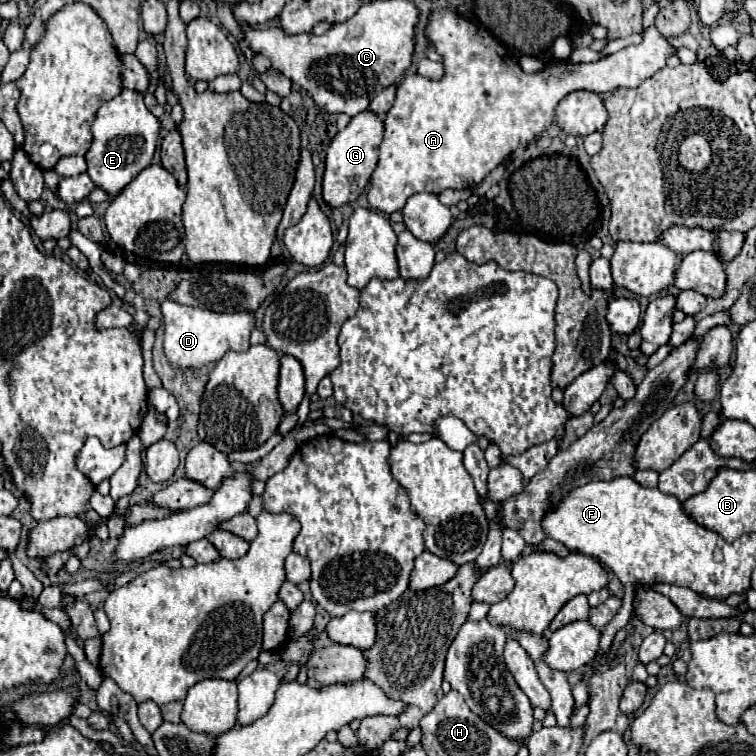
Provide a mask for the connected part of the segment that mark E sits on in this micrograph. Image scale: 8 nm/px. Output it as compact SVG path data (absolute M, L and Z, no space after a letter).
M124 88L116 98L104 102L92 124L92 146L86 152L86 174L96 188L102 188L106 194L120 194L146 166L150 166L156 142L160 136L158 118L144 106L142 94L136 90Z

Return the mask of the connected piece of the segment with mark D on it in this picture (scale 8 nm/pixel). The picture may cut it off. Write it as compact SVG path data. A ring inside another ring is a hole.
M164 300L160 304L160 312L164 318L164 354L174 368L204 368L208 364L218 362L228 350L246 352L250 348L250 332L254 330L256 318L254 312L214 312L192 306L182 306L172 300Z

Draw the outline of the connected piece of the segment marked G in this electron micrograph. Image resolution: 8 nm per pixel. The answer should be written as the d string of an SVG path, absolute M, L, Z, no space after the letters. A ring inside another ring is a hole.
M370 110L356 114L350 120L350 124L334 136L334 140L326 150L326 172L322 182L322 196L332 208L344 206L346 202L356 200L364 192L378 164L378 146L382 144L382 138L384 138L384 120Z

